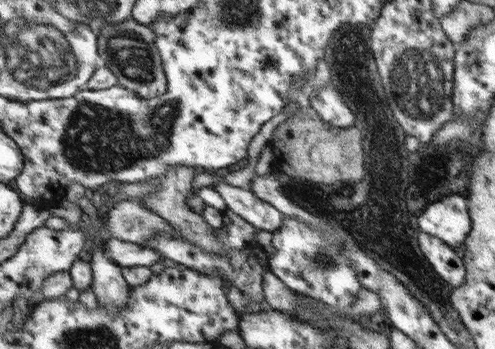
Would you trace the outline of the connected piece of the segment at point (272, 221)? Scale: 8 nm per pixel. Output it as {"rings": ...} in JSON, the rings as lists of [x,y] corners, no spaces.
{"rings":[[[223,177],[212,186],[223,195],[228,207],[234,213],[241,215],[257,229],[274,233],[284,225],[285,215],[271,203],[256,196],[252,190],[229,185]]]}

